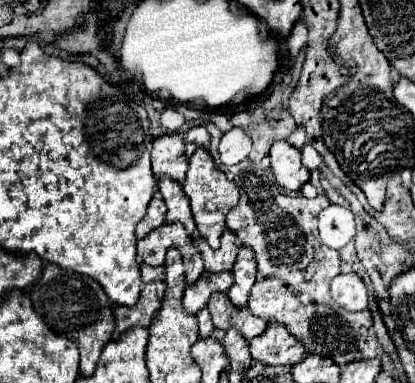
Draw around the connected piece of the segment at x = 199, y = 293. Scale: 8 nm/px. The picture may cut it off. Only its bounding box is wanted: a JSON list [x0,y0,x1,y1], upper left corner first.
[183,272,233,314]

